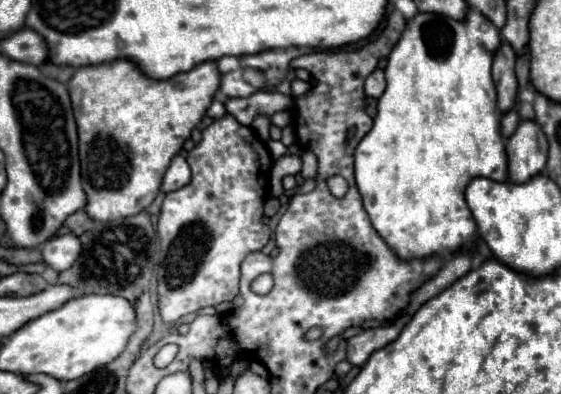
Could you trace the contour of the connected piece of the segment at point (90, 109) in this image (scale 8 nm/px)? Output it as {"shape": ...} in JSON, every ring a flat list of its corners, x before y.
{"shape":[[114,59,100,65,80,67,68,81,72,109,80,135,82,185,88,195,86,211,96,221,112,221,144,211,160,191,164,171,172,157,180,153,192,129,206,115,214,93,220,87,220,71,214,61,196,65,192,71,178,73,166,81,146,77,130,59]]}

